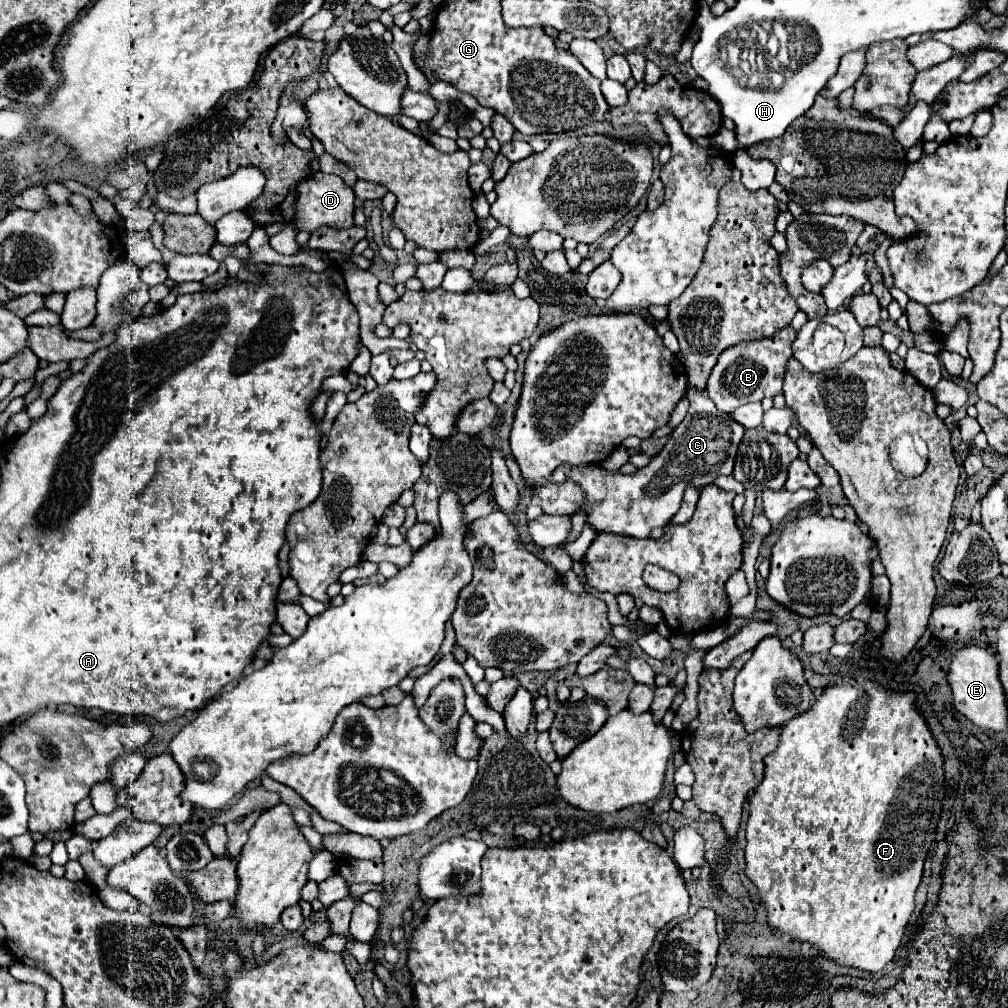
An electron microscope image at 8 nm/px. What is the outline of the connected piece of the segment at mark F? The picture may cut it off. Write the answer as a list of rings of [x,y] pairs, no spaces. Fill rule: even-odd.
[[[855,680],[855,684],[829,686],[815,700],[807,714],[793,718],[783,726],[783,734],[779,738],[779,746],[775,752],[765,758],[765,778],[757,786],[753,798],[749,800],[749,820],[747,820],[747,846],[745,874],[757,886],[761,900],[767,906],[767,922],[781,934],[789,934],[791,938],[799,938],[803,942],[811,942],[821,948],[821,952],[835,960],[837,964],[855,966],[867,972],[879,972],[885,968],[895,950],[901,944],[909,918],[915,910],[915,892],[923,878],[923,864],[929,852],[929,846],[935,838],[935,830],[939,824],[939,814],[943,806],[943,788],[945,788],[945,758],[943,752],[933,738],[933,732],[927,726],[925,714],[917,706],[917,692],[901,692],[881,686],[879,682]]]

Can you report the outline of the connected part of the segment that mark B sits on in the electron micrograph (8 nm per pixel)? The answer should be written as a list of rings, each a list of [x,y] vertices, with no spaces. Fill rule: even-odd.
[[[787,326],[771,338],[741,342],[739,346],[731,346],[723,350],[715,368],[711,370],[711,378],[707,380],[707,388],[705,388],[705,392],[715,402],[715,406],[721,412],[731,412],[731,410],[737,410],[737,406],[743,406],[747,402],[757,402],[757,400],[763,400],[765,396],[769,398],[777,396],[783,386],[785,366],[793,356],[791,344],[795,342],[795,334],[797,330],[793,326]]]

